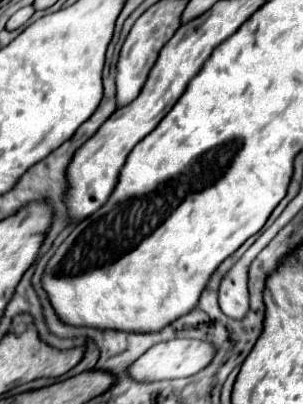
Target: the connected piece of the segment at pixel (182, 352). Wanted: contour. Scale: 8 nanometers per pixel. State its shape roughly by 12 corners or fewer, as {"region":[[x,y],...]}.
{"region":[[175,338],[129,372],[139,382],[185,378],[215,358],[211,342]]}

